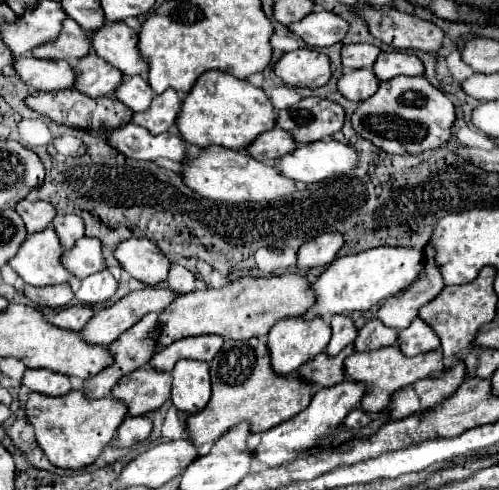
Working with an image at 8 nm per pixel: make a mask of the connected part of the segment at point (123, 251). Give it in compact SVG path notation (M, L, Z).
M130 238L122 242L114 256L126 272L146 286L156 286L168 278L170 260L154 242L146 238Z

